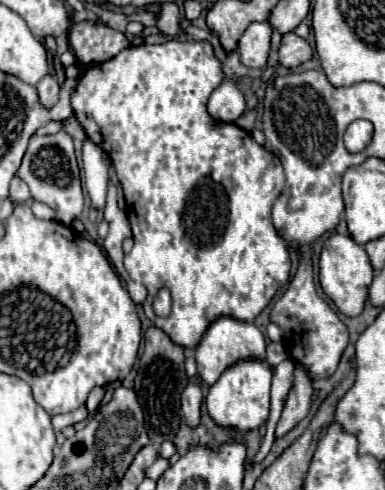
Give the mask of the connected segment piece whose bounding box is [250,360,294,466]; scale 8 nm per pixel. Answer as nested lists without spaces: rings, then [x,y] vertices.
[[[284,360],[282,364],[278,364],[274,368],[274,380],[272,380],[272,408],[270,408],[270,418],[266,422],[266,434],[264,434],[264,442],[258,450],[258,454],[250,460],[250,466],[262,462],[266,458],[266,454],[270,452],[272,444],[274,444],[274,430],[276,430],[276,422],[280,418],[280,412],[282,412],[282,406],[284,406],[284,400],[294,384],[294,364],[292,360]]]

